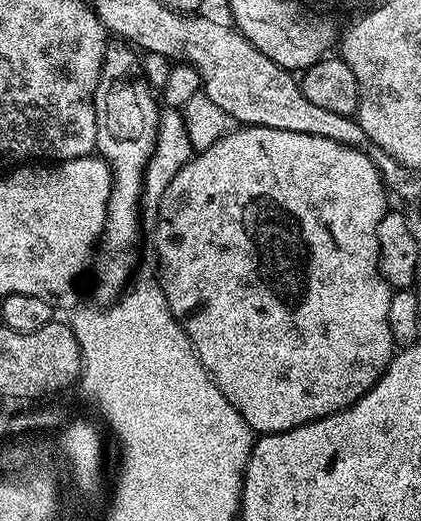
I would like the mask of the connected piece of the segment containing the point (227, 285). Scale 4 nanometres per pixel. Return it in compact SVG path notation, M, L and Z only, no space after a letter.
M241 125L233 130L237 131L230 130L214 138L208 149L196 152L189 163L175 173L171 185L167 185L167 193L163 193L161 206L157 208L155 274L177 324L192 341L197 356L223 397L235 405L239 417L243 417L255 433L278 435L304 423L334 415L337 411L346 411L351 404L364 397L389 368L389 361L395 354L388 321L393 291L377 266L379 227L386 211L390 210L390 196L368 150L343 145L331 137L291 133L287 129Z

